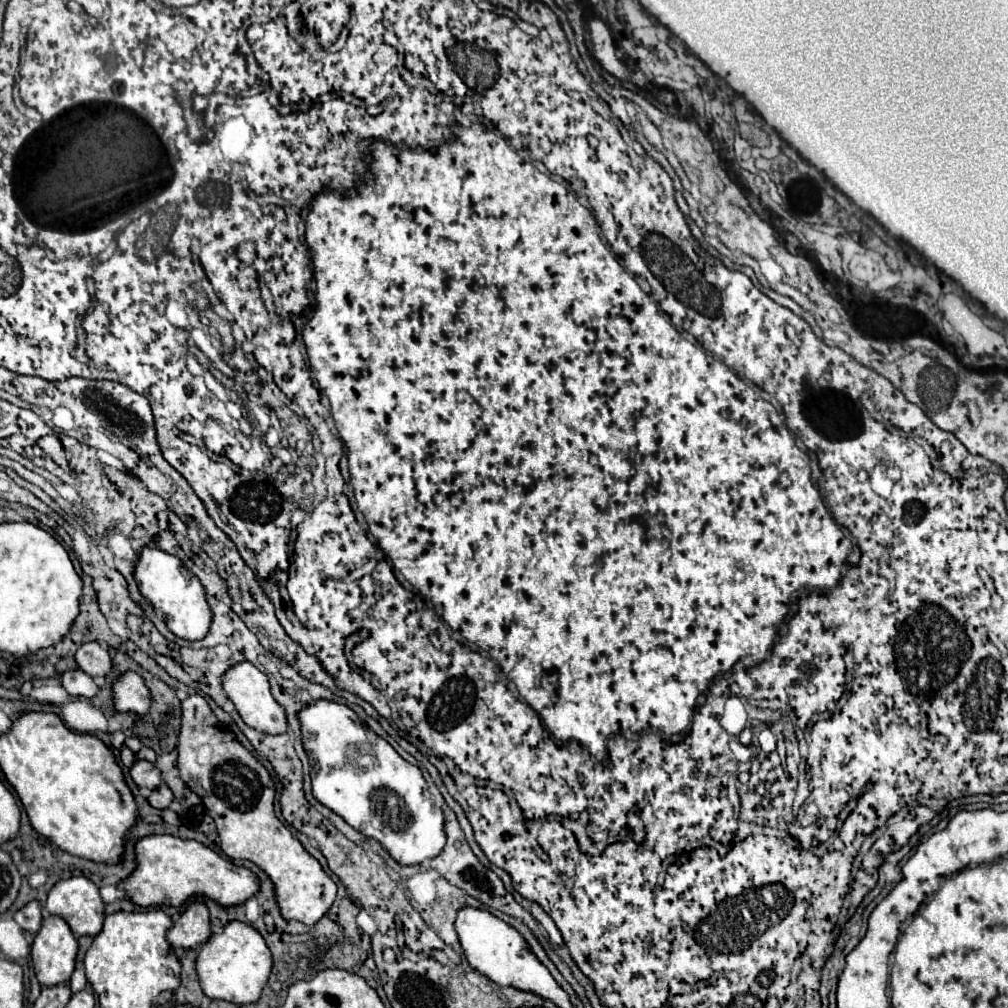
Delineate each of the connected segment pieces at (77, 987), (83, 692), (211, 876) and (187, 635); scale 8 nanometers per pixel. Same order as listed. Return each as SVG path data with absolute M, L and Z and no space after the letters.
M77 963L75 973L73 973L71 981L69 981L69 987L71 987L71 991L73 991L73 993L79 993L79 991L83 991L83 989L85 989L85 985L87 985L87 977L85 977L83 963Z
M81 669L63 673L61 683L63 683L63 687L67 689L67 693L71 697L87 697L87 699L91 699L99 691L99 687L95 685L95 681L87 673L83 673Z
M151 835L137 843L137 869L131 877L123 879L119 887L127 891L127 897L141 907L149 905L171 905L179 907L189 899L213 899L221 907L237 907L247 899L259 893L259 877L245 869L237 867L233 861L223 859L213 849L205 847L199 841L185 841L173 835Z
M145 547L135 569L135 579L139 581L141 593L153 603L155 609L161 609L169 631L187 641L199 641L209 635L213 613L205 597L201 581L175 557L157 547Z

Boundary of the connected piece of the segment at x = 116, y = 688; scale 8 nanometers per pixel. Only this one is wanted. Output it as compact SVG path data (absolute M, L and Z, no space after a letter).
M127 671L117 679L113 685L113 695L117 711L133 711L137 715L145 715L149 711L151 693L143 679L133 671Z

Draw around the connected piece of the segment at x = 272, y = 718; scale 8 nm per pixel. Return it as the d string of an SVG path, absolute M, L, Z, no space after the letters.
M239 663L235 667L231 667L225 677L223 677L223 689L229 695L229 699L235 703L239 715L243 717L243 721L263 733L271 733L271 735L281 735L287 733L287 717L285 717L285 709L275 701L275 697L271 695L271 687L269 687L269 679L263 671L259 671L253 663Z

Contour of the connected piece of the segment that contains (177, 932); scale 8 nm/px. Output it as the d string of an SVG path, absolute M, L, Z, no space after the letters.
M195 901L187 907L187 911L179 917L173 929L167 931L167 939L171 945L181 949L197 949L211 937L209 911L205 903Z

